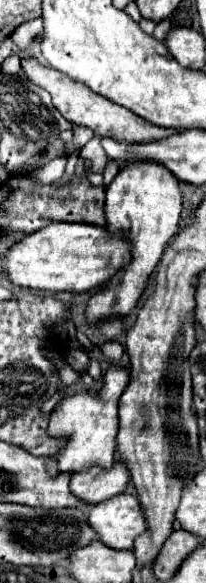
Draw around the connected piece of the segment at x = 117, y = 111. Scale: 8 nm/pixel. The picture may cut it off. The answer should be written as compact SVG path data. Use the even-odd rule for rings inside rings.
M25 58L21 62L21 66L23 66L25 76L33 84L41 86L43 90L47 90L51 94L51 98L53 98L55 108L75 126L87 126L93 132L97 132L99 136L111 136L117 142L153 142L153 140L161 140L161 138L167 138L167 136L177 132L177 130L171 130L171 128L155 126L155 124L151 124L151 122L147 122L143 118L135 118L135 114L131 114L131 110L111 102L109 98L103 98L101 94L95 94L85 84L75 82L69 76L65 76L65 74L53 70L53 68L45 68L37 58Z

